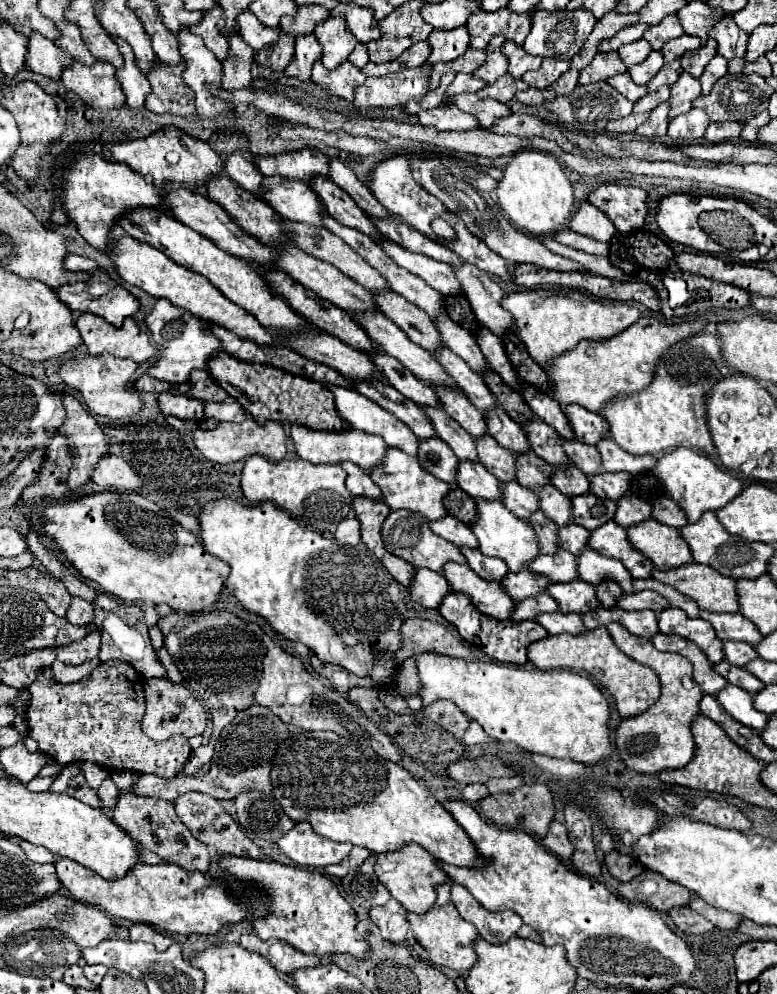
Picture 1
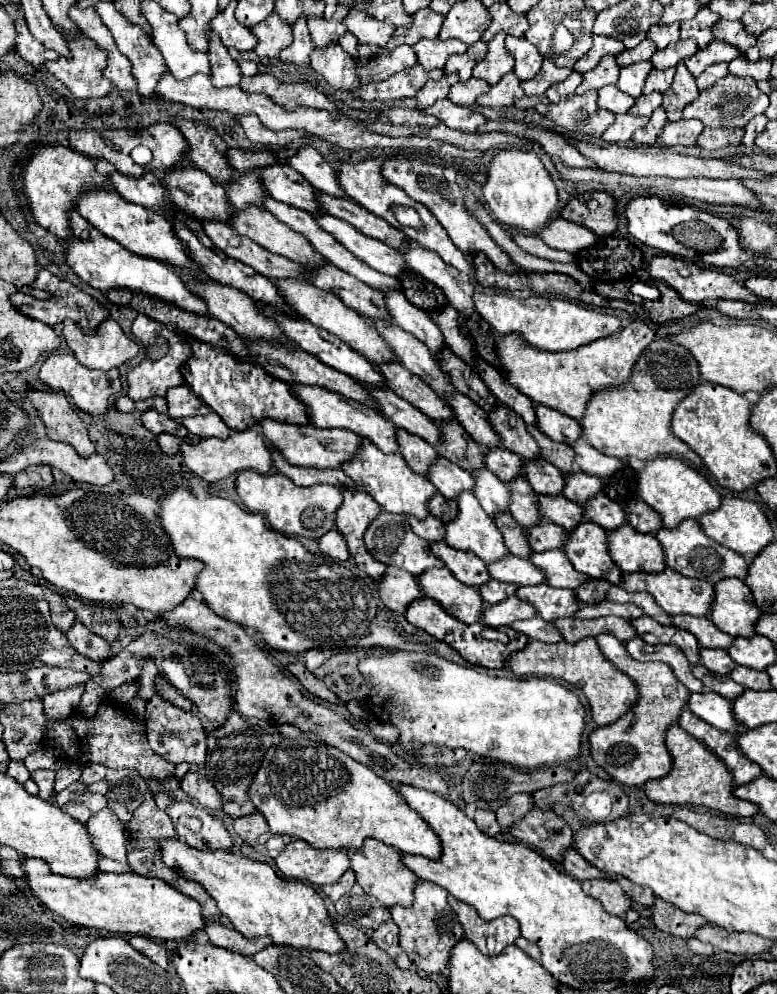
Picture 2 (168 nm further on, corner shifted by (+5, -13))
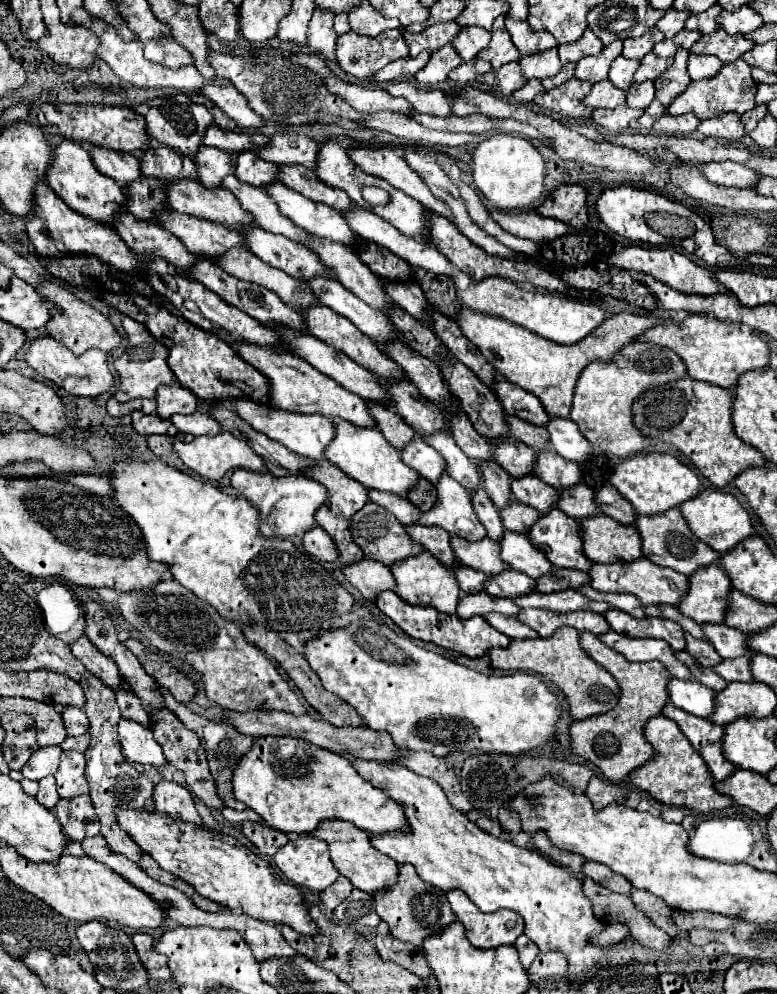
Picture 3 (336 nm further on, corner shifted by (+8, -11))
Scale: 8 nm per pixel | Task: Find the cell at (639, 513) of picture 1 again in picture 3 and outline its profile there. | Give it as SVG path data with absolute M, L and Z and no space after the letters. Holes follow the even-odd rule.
M584 482L570 486L568 490L560 490L560 498L556 502L556 508L574 520L588 518L588 516L594 516L600 512L594 502L594 492Z

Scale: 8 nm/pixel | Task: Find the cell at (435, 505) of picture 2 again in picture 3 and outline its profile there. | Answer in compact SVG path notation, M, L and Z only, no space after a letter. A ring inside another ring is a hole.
M420 478L416 486L412 486L412 490L408 490L408 500L420 508L422 512L432 508L432 502L436 502L436 488L432 482L428 482L426 478Z

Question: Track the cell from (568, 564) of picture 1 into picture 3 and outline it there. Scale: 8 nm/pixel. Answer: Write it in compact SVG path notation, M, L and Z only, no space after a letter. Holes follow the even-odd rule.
M450 536L450 542L452 542L452 550L454 550L456 558L464 566L480 570L484 574L498 574L508 568L506 562L500 562L498 544L492 542L492 538L488 538L488 536L484 536L482 540L476 540L476 542L468 542L460 536Z

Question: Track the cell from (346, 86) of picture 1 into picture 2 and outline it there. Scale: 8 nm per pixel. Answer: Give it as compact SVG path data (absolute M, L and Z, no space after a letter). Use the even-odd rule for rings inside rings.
M331 46L331 48L315 48L311 54L311 68L315 74L323 76L329 86L351 92L359 86L357 74L355 74L355 62L349 54L343 52L343 48Z

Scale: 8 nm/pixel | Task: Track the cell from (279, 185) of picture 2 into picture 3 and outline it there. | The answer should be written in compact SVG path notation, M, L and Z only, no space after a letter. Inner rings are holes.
M254 150L248 152L240 152L234 154L234 176L242 182L248 182L252 186L264 186L270 182L276 182L276 174L278 174L278 166L272 162L264 162L262 158L258 158L258 154Z

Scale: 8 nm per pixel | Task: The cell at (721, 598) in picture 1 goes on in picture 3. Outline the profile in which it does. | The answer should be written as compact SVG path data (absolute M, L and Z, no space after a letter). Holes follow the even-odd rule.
M638 558L634 562L614 562L614 564L592 564L592 570L588 570L590 586L600 592L626 592L634 594L642 606L646 604L672 604L676 606L680 598L684 598L684 592L688 590L688 578L684 574L678 574L672 568L662 568L652 564L648 558Z

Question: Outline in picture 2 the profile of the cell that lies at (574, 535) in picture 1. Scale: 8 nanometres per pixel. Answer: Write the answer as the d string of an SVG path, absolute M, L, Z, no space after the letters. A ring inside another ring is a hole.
M541 520L539 526L529 528L529 544L535 552L543 552L543 550L551 550L551 548L563 548L565 538L567 538L567 530L551 524L549 520Z

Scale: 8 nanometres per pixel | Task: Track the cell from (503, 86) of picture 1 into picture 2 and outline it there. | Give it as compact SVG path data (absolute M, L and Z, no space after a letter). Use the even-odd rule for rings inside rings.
M513 72L505 74L487 94L477 98L477 106L485 106L485 108L507 108L513 106L515 98L521 98L523 90L519 86L519 80Z

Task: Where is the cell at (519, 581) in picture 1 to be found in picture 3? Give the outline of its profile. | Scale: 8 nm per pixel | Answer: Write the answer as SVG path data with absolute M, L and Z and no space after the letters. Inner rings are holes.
M456 564L456 566L454 566L454 578L456 578L460 590L466 592L466 594L470 594L470 592L480 592L480 590L484 590L484 582L486 582L490 576L484 574L484 572L472 570L472 568L468 568L468 566Z

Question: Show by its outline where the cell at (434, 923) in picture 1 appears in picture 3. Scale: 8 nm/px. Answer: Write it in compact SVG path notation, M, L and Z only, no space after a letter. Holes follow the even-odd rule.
M398 864L398 882L388 890L378 890L374 894L374 904L376 914L384 922L388 922L392 936L404 942L412 942L416 948L422 946L422 940L426 936L438 934L444 926L456 920L446 900L446 894L442 890L436 890L436 886L424 882L410 864Z

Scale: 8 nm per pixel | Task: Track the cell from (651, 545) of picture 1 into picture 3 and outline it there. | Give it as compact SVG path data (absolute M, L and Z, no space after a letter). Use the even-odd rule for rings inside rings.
M604 514L580 520L582 548L592 562L632 562L642 556L640 534L634 526L624 526Z

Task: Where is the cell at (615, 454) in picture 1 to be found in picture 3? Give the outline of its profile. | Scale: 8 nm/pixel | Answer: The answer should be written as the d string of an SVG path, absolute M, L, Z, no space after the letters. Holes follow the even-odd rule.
M552 416L546 424L552 448L566 460L572 462L586 462L592 456L592 446L580 434L578 426L570 418L556 418Z

